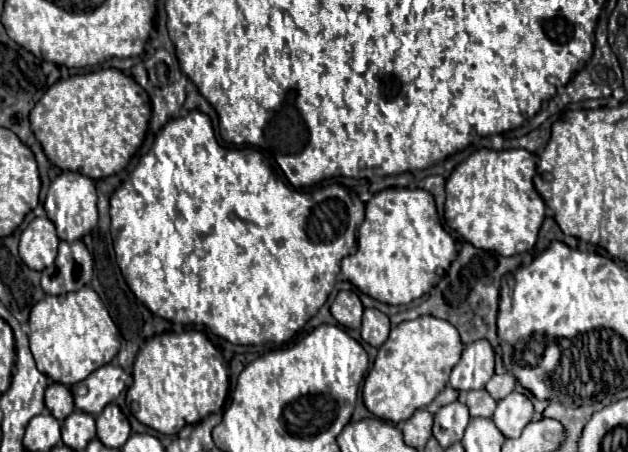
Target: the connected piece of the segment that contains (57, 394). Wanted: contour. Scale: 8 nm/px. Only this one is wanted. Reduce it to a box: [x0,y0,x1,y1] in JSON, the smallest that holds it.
[45,382,75,422]

